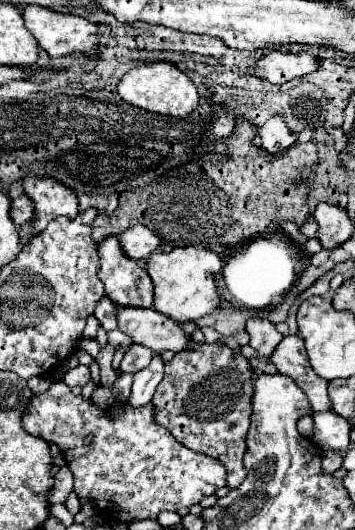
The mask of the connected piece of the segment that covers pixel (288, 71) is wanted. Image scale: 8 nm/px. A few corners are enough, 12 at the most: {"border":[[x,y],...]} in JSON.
{"border":[[307,51],[261,57],[251,75],[275,85],[319,69]]}

